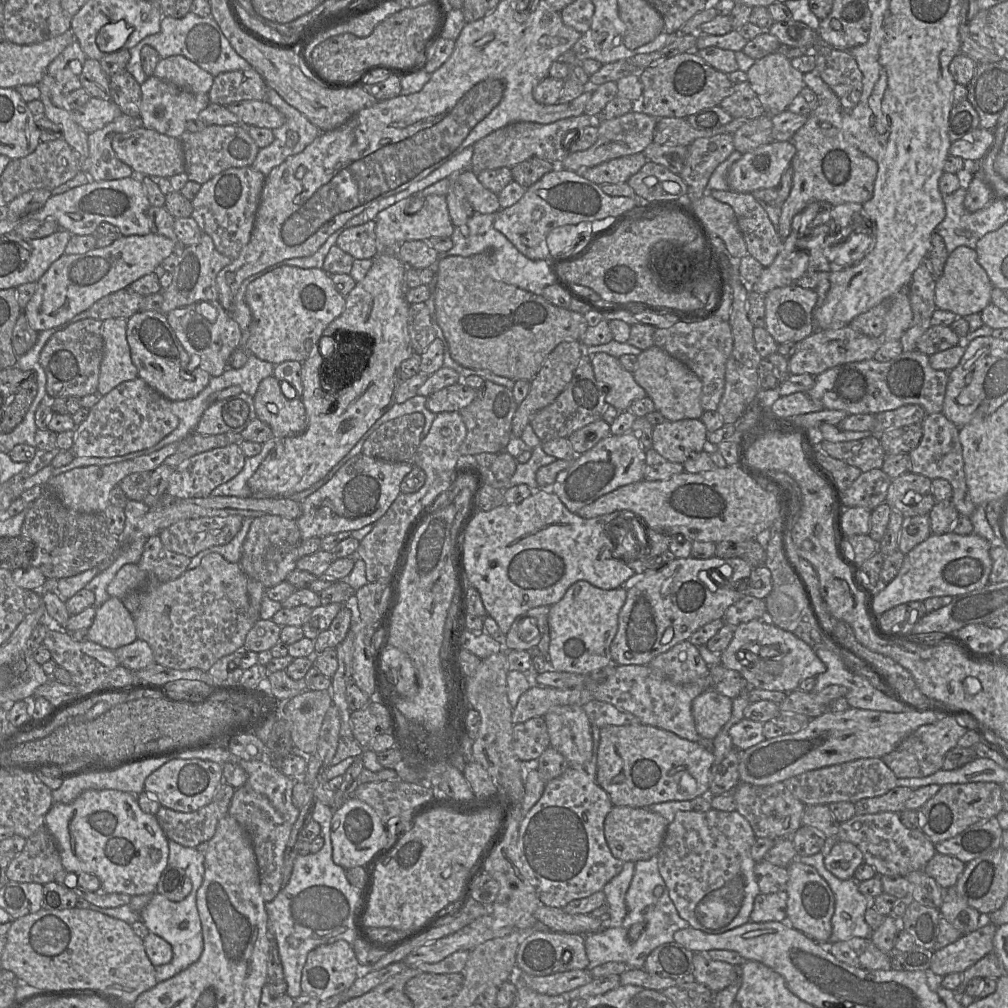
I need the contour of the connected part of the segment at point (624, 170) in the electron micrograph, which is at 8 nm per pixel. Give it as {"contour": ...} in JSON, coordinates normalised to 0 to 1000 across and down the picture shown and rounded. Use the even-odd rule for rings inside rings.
{"contour":[[[631,152],[607,158],[592,165],[576,167],[571,172],[593,184],[621,182],[642,160],[638,152]]]}

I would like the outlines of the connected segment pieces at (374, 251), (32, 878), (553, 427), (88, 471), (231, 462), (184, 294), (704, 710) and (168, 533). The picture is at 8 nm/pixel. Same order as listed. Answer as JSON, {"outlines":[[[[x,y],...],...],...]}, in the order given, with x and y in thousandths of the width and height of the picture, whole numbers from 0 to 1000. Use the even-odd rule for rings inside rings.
{"outlines":[[[[367,218],[341,228],[334,236],[333,242],[351,257],[370,257],[377,250],[372,219]]],[[[46,820],[26,832],[26,837],[6,863],[9,874],[46,877],[63,863],[59,842]]],[[[578,352],[561,386],[547,401],[534,408],[527,416],[526,421],[537,438],[563,435],[577,424],[597,416],[600,404],[598,383],[590,375],[586,354]]],[[[179,438],[170,439],[157,447],[141,451],[130,456],[103,462],[86,462],[71,465],[58,472],[51,473],[47,480],[57,490],[60,497],[66,504],[81,509],[102,509],[109,501],[109,487],[125,472],[136,468],[151,468],[162,460],[165,454],[174,449]]],[[[231,439],[219,444],[194,450],[171,464],[165,489],[175,494],[200,494],[232,474],[241,464],[244,453],[237,440]]],[[[201,230],[196,242],[185,245],[180,243],[177,262],[171,271],[170,282],[161,288],[162,301],[159,310],[165,313],[173,307],[189,302],[216,299],[214,275],[229,259],[228,256],[214,248],[210,236]]],[[[702,684],[687,696],[687,709],[692,728],[698,733],[708,733],[723,715],[727,706],[727,693],[708,684]]],[[[198,513],[177,517],[158,529],[163,543],[188,554],[211,542],[227,539],[238,527],[241,513]]]]}

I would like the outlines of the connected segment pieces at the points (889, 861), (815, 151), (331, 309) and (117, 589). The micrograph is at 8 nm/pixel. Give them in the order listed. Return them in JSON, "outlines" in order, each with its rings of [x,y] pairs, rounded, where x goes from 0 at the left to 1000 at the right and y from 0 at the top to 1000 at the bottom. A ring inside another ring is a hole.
{"outlines":[[[[872,806],[868,808],[847,809],[843,813],[833,816],[829,835],[838,834],[849,838],[855,845],[857,855],[865,859],[873,869],[899,869],[914,863],[928,848],[927,837],[913,822],[898,820],[892,807]]],[[[812,97],[809,108],[799,123],[790,130],[785,140],[790,152],[785,161],[786,186],[775,204],[772,232],[776,237],[786,230],[786,218],[806,200],[831,203],[841,200],[856,202],[866,194],[871,163],[838,138],[835,130],[836,107],[833,102]]],[[[286,263],[275,265],[249,280],[243,289],[243,298],[250,311],[245,348],[272,362],[283,358],[301,360],[311,345],[317,342],[321,326],[340,310],[342,305],[342,295],[333,288],[328,273],[319,266],[301,267]]],[[[211,548],[192,564],[186,564],[179,572],[163,578],[150,578],[150,570],[136,560],[125,560],[108,578],[106,588],[120,595],[128,587],[142,585],[139,604],[131,611],[136,633],[149,641],[155,659],[177,665],[195,663],[205,667],[218,653],[242,644],[244,631],[253,619],[245,586],[246,576],[247,572],[237,559],[229,559]]]]}

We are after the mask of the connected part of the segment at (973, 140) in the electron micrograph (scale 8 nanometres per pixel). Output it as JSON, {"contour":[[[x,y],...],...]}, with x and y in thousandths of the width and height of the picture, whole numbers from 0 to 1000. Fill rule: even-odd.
{"contour":[[[968,127],[955,137],[943,142],[941,153],[955,157],[959,162],[977,155],[986,142],[983,129]]]}

